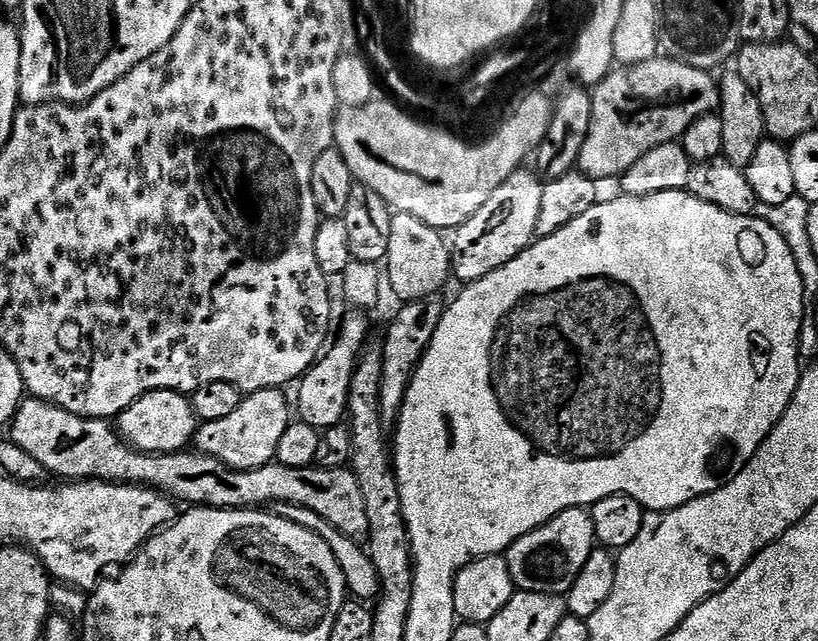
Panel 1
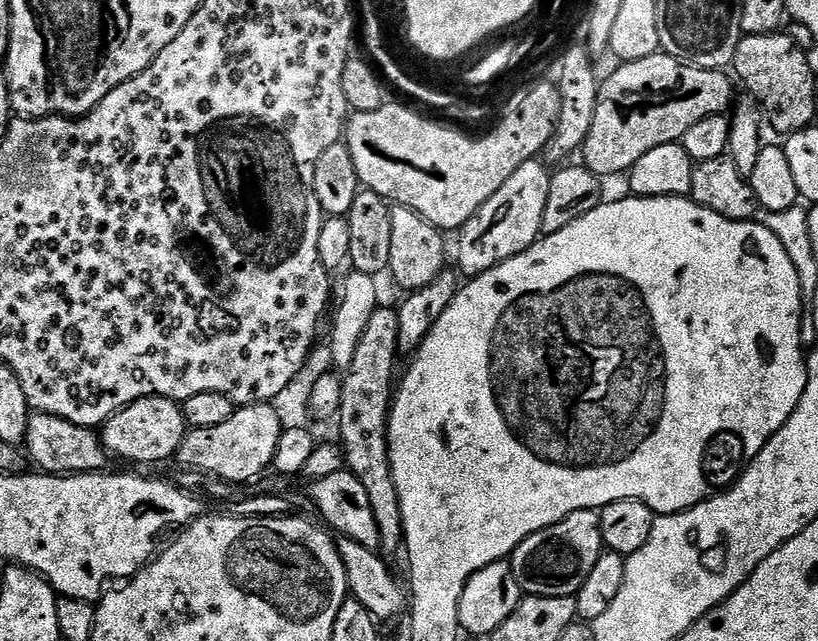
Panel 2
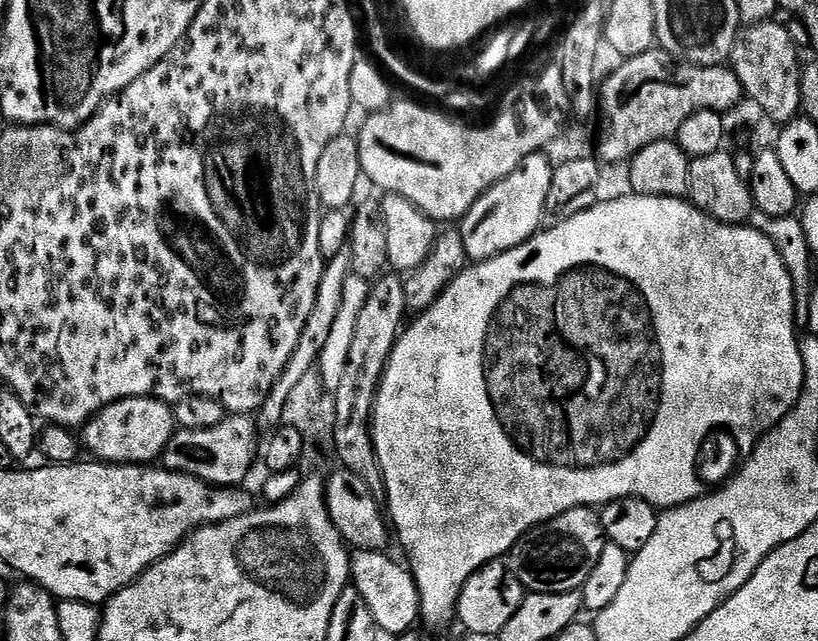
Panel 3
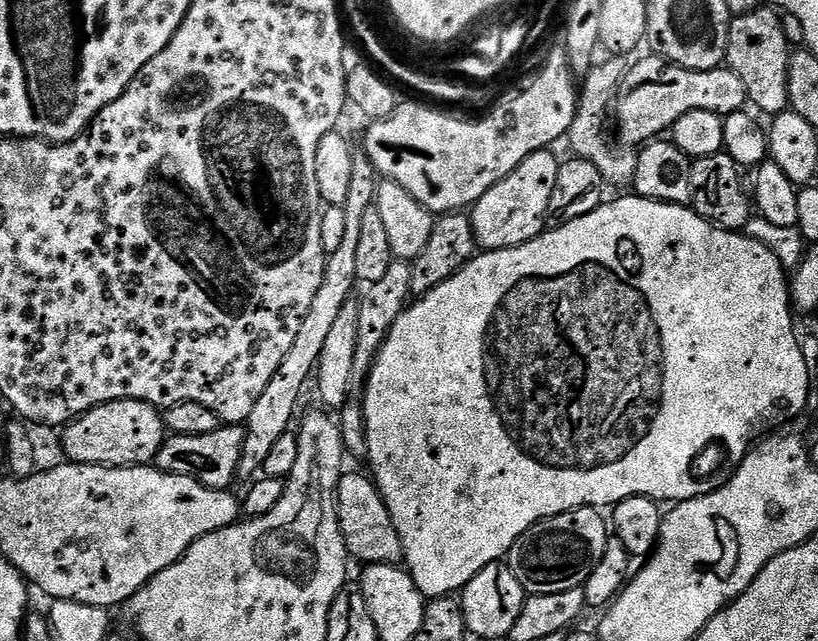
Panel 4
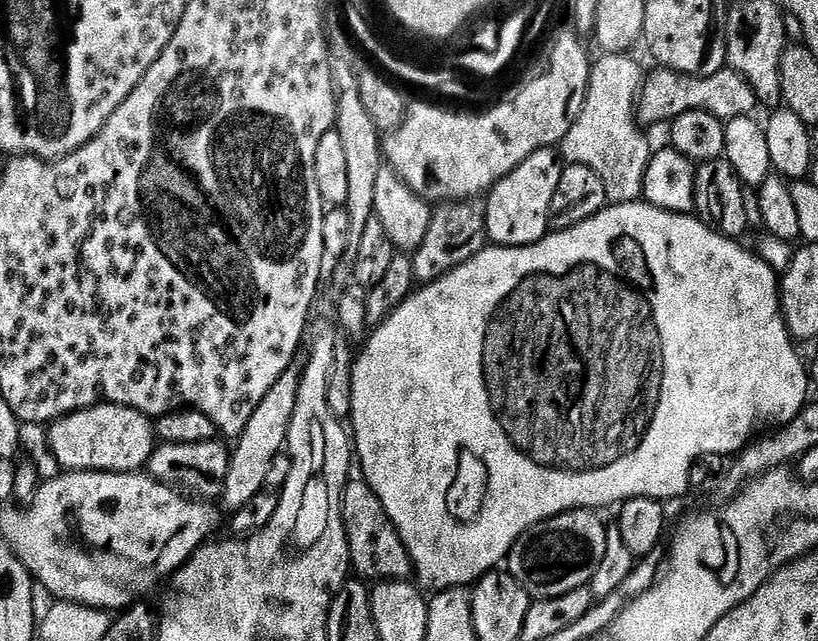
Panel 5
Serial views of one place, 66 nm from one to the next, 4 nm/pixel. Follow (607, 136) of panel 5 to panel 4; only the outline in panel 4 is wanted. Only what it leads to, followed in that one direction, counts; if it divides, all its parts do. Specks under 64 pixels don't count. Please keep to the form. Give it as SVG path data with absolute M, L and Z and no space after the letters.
M608 58L608 61L597 63L588 76L583 77L582 87L578 92L578 107L576 109L576 117L570 126L566 137L566 144L572 147L571 155L581 160L589 160L594 162L594 166L598 166L598 170L602 174L605 185L612 184L631 185L634 178L634 170L636 169L636 156L630 154L627 156L624 152L615 152L608 145L608 140L604 137L604 132L600 129L600 119L604 116L604 111L609 111L610 102L617 99L620 86L624 82L625 65L617 62L615 59Z

